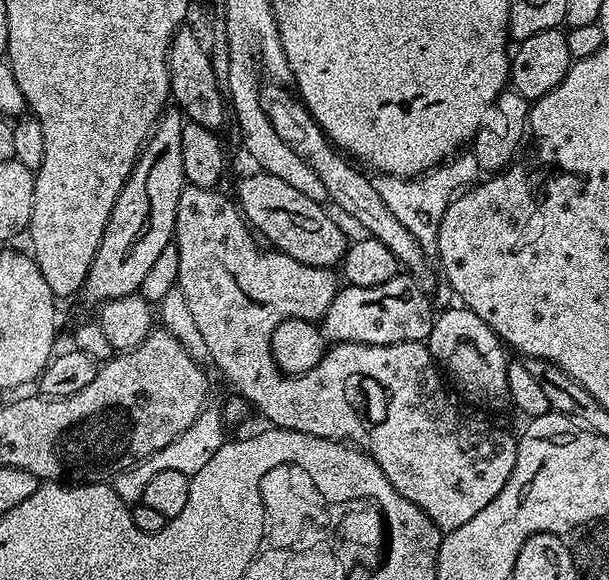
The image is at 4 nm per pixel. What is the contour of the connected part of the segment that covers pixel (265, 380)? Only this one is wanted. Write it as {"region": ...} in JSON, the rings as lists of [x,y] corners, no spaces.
{"region":[[[186,185],[179,193],[173,234],[179,253],[177,286],[183,297],[187,297],[191,318],[195,320],[199,334],[203,341],[207,341],[211,363],[225,374],[226,381],[237,390],[234,392],[246,404],[253,406],[254,403],[274,427],[340,439],[361,448],[383,469],[393,487],[403,497],[419,505],[442,532],[455,530],[482,512],[499,496],[511,477],[517,439],[509,436],[503,428],[496,427],[491,420],[480,419],[461,407],[462,400],[445,388],[446,380],[424,342],[395,345],[338,343],[330,346],[319,365],[307,373],[286,375],[280,371],[273,360],[271,345],[275,329],[288,319],[320,320],[337,295],[338,276],[328,267],[303,265],[282,251],[264,251],[238,204],[219,192],[212,187]]]}

